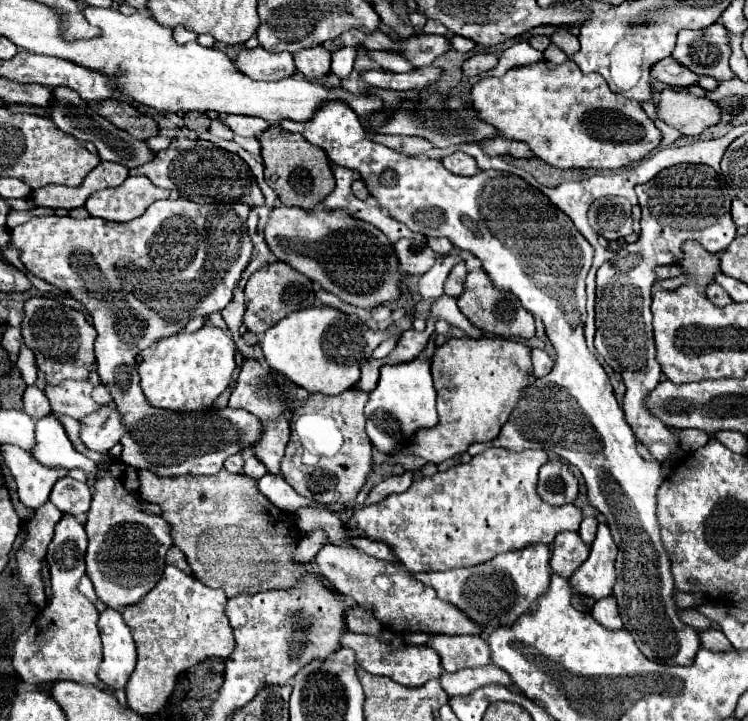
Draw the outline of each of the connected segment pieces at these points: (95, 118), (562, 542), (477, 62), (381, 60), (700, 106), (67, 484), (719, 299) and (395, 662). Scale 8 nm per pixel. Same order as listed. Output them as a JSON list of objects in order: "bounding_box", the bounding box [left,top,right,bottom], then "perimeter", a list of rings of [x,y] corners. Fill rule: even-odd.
[{"bounding_box":[50,86,154,168],"perimeter":[[[62,86],[62,88],[52,88],[52,102],[50,102],[50,120],[66,134],[74,136],[78,142],[86,144],[92,142],[98,148],[98,156],[100,160],[112,160],[112,162],[120,162],[128,168],[136,168],[142,166],[146,162],[150,162],[154,158],[154,152],[148,150],[146,142],[132,138],[128,132],[116,128],[114,124],[110,124],[106,118],[102,118],[100,114],[92,112],[92,108],[88,106],[88,102],[84,102],[76,90]]]},{"bounding_box":[552,532,588,578],"perimeter":[[[560,532],[552,544],[552,572],[570,578],[572,572],[588,558],[588,546],[580,540],[578,532]]]},{"bounding_box":[462,52,498,76],"perimeter":[[[484,52],[484,54],[476,54],[476,56],[472,56],[470,60],[466,60],[466,62],[462,64],[462,70],[464,70],[466,76],[478,76],[480,72],[494,68],[496,62],[498,62],[498,54],[494,54],[494,52]]]},{"bounding_box":[370,50,414,72],"perimeter":[[[376,50],[370,54],[370,58],[374,58],[384,70],[394,70],[394,72],[410,72],[414,66],[410,66],[408,58],[394,52],[394,50]]]},{"bounding_box":[656,88,720,136],"perimeter":[[[664,88],[656,102],[656,116],[680,134],[696,136],[718,124],[720,110],[708,98],[692,96],[686,90]]]},{"bounding_box":[50,476,92,514],"perimeter":[[[64,476],[60,478],[52,492],[50,492],[50,502],[64,514],[82,514],[82,512],[88,512],[90,508],[90,500],[92,500],[92,494],[90,494],[90,488],[86,482],[78,482],[70,476]]]},{"bounding_box":[706,282,732,306],"perimeter":[[[710,282],[710,284],[708,284],[706,294],[708,294],[708,300],[710,300],[712,304],[716,304],[716,306],[728,306],[728,304],[732,304],[732,298],[730,298],[730,296],[726,294],[726,290],[724,290],[720,284],[716,284],[716,282]]]},{"bounding_box":[342,632,442,686],"perimeter":[[[346,632],[346,636],[342,636],[342,646],[348,646],[356,652],[356,664],[364,670],[368,670],[370,674],[378,674],[378,676],[388,676],[404,686],[422,686],[432,678],[438,678],[442,674],[442,666],[440,666],[440,658],[438,654],[428,648],[428,646],[404,646],[402,650],[396,650],[390,654],[386,642],[382,638],[368,638],[368,636],[358,636],[352,632]]]}]

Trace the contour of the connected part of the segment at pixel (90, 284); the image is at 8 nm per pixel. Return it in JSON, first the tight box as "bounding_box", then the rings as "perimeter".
{"bounding_box":[10,198,262,476],"perimeter":[[[178,198],[178,200],[158,200],[154,202],[142,216],[138,216],[136,220],[132,222],[110,222],[110,220],[100,220],[100,218],[72,218],[72,216],[38,216],[38,218],[30,218],[26,224],[20,224],[16,226],[14,230],[10,230],[10,248],[14,250],[20,250],[20,262],[24,264],[24,268],[34,274],[36,278],[48,282],[48,284],[54,284],[56,288],[60,290],[66,290],[70,292],[78,302],[84,304],[84,308],[88,310],[88,314],[92,316],[92,322],[94,322],[94,328],[98,332],[96,336],[96,342],[94,342],[94,350],[96,350],[96,370],[100,374],[100,380],[102,384],[110,390],[112,394],[112,400],[116,404],[116,410],[122,418],[122,424],[126,426],[126,434],[122,436],[120,444],[122,444],[122,462],[136,468],[136,470],[150,470],[158,476],[180,476],[180,474],[214,474],[214,472],[220,472],[222,470],[222,464],[226,460],[226,456],[230,454],[236,454],[236,452],[242,452],[246,446],[252,446],[258,436],[260,436],[260,430],[262,430],[262,424],[260,420],[246,412],[246,410],[236,410],[236,408],[224,408],[224,410],[204,410],[204,412],[170,412],[170,410],[162,410],[162,408],[154,408],[146,402],[142,390],[140,390],[140,378],[138,378],[138,372],[136,372],[136,356],[138,352],[142,352],[142,348],[150,348],[158,336],[164,338],[168,334],[174,334],[178,332],[180,328],[184,328],[192,318],[196,316],[208,316],[216,310],[222,310],[230,300],[232,300],[232,290],[234,286],[238,284],[244,268],[248,266],[250,262],[250,254],[252,254],[252,242],[250,242],[250,236],[246,234],[246,218],[250,214],[250,208],[246,204],[194,204],[190,200],[184,200],[184,198]]]}

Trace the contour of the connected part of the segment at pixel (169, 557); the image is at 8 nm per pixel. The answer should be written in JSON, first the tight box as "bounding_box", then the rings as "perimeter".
{"bounding_box":[166,546,192,574],"perimeter":[[[172,546],[172,548],[168,550],[168,554],[166,554],[166,564],[178,566],[182,572],[192,574],[192,572],[190,572],[190,566],[188,566],[188,562],[186,562],[186,558],[184,558],[184,554],[182,554],[176,546]]]}

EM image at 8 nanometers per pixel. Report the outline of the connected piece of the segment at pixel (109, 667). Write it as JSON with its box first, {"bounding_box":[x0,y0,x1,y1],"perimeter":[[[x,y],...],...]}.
{"bounding_box":[98,608,136,690],"perimeter":[[[106,608],[100,614],[98,628],[104,644],[104,660],[98,676],[112,690],[124,688],[136,666],[136,644],[132,632],[120,612],[112,608]]]}

